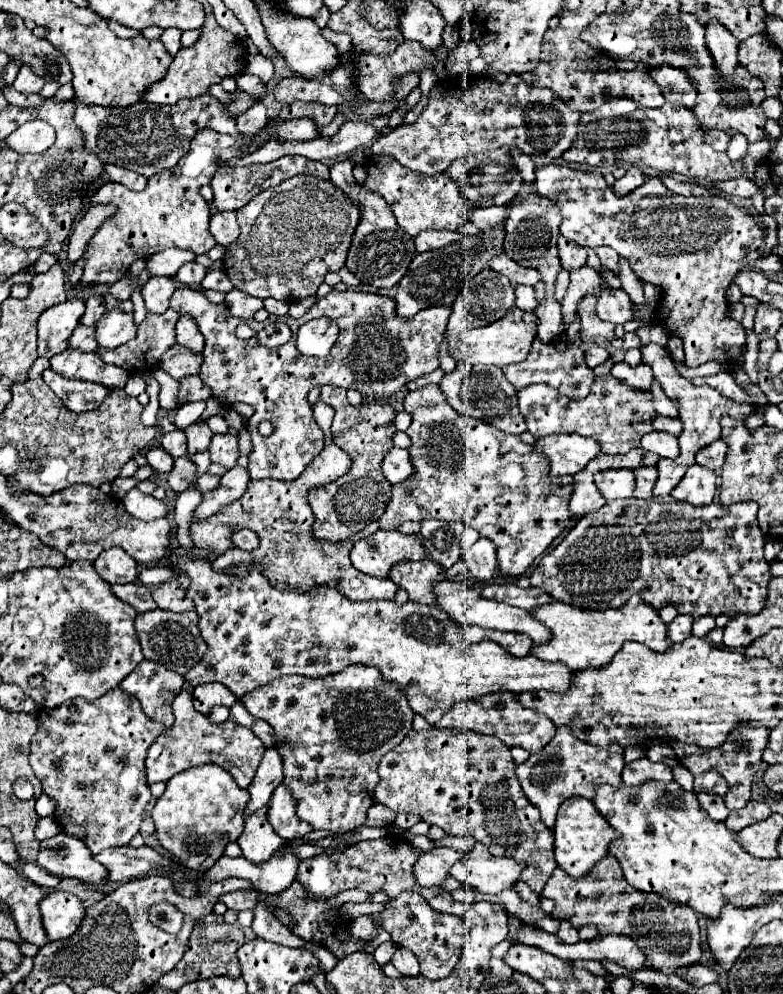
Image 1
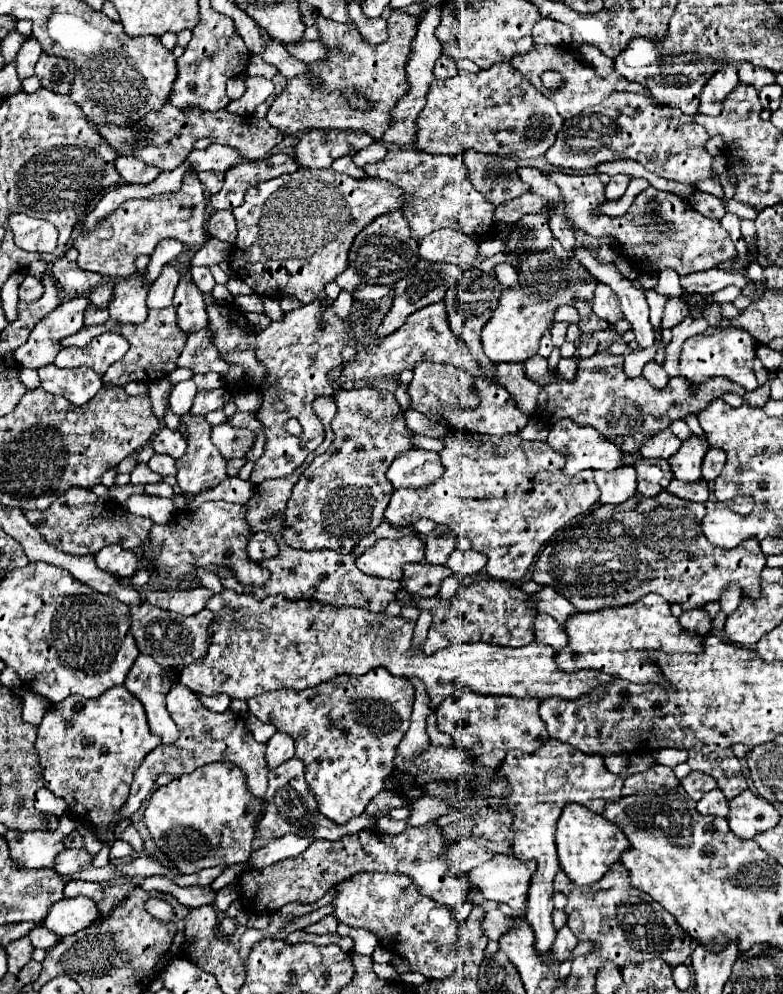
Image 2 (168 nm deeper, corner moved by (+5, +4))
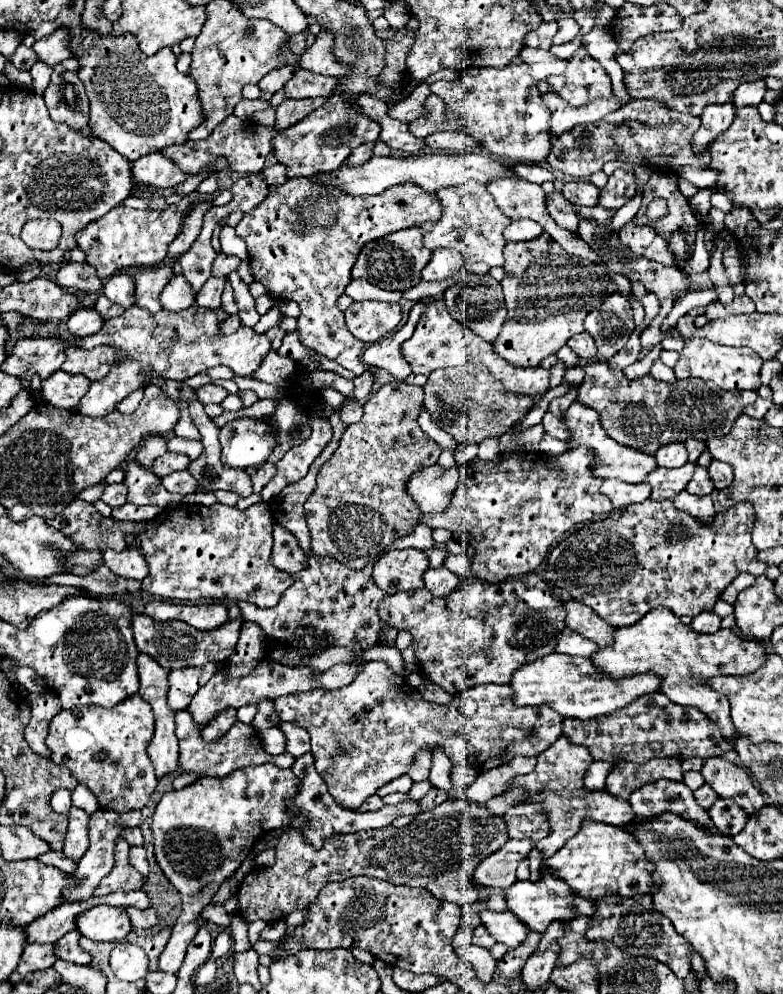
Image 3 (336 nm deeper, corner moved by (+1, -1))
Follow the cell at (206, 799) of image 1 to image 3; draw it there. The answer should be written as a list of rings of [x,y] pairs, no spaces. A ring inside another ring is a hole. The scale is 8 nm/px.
[[[260,764],[260,766],[250,766],[250,768],[240,768],[230,772],[230,776],[224,776],[222,780],[214,776],[202,776],[194,784],[182,788],[182,790],[172,790],[162,796],[158,802],[154,816],[152,816],[152,832],[154,832],[154,858],[168,878],[168,882],[180,892],[182,896],[182,914],[172,928],[172,936],[160,956],[160,970],[176,974],[184,962],[186,948],[198,934],[198,924],[196,918],[200,912],[208,906],[220,884],[230,878],[240,864],[246,860],[246,856],[254,850],[254,846],[262,840],[262,836],[278,826],[288,826],[290,820],[294,818],[296,810],[288,808],[288,800],[298,794],[300,780],[294,776],[294,772],[282,770],[276,764]]]

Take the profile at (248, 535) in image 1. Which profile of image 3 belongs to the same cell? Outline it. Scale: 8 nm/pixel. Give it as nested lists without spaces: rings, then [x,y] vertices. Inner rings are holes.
[[[274,524],[274,548],[272,548],[272,564],[278,570],[288,574],[296,574],[306,568],[306,554],[298,546],[298,540],[292,532]]]

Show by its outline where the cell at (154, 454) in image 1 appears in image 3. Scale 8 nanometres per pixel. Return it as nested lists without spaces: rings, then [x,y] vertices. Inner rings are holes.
[[[188,470],[172,472],[170,476],[164,476],[164,478],[162,478],[162,484],[164,484],[164,488],[166,488],[168,492],[178,492],[178,494],[182,494],[182,496],[198,492],[198,482],[194,480],[194,476],[190,476]]]

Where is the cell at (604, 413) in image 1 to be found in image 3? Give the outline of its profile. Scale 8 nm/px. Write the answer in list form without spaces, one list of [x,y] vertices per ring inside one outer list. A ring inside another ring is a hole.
[[[606,362],[588,364],[584,372],[586,372],[586,378],[578,390],[578,400],[600,414],[600,424],[610,438],[646,454],[654,454],[660,446],[670,442],[686,442],[688,438],[698,438],[706,442],[710,440],[710,436],[726,436],[726,432],[730,432],[730,428],[734,426],[734,420],[742,416],[744,406],[756,402],[758,398],[756,392],[750,392],[750,390],[724,392],[714,384],[706,384],[704,380],[678,380],[674,384],[662,384],[652,376],[626,380],[620,370],[612,370]]]

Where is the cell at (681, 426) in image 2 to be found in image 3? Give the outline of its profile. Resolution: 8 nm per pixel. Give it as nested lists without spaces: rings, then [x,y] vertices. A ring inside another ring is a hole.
[[[686,440],[684,442],[686,448],[688,448],[688,454],[690,454],[690,462],[696,462],[700,458],[700,454],[706,450],[706,442],[700,442],[700,440]]]

